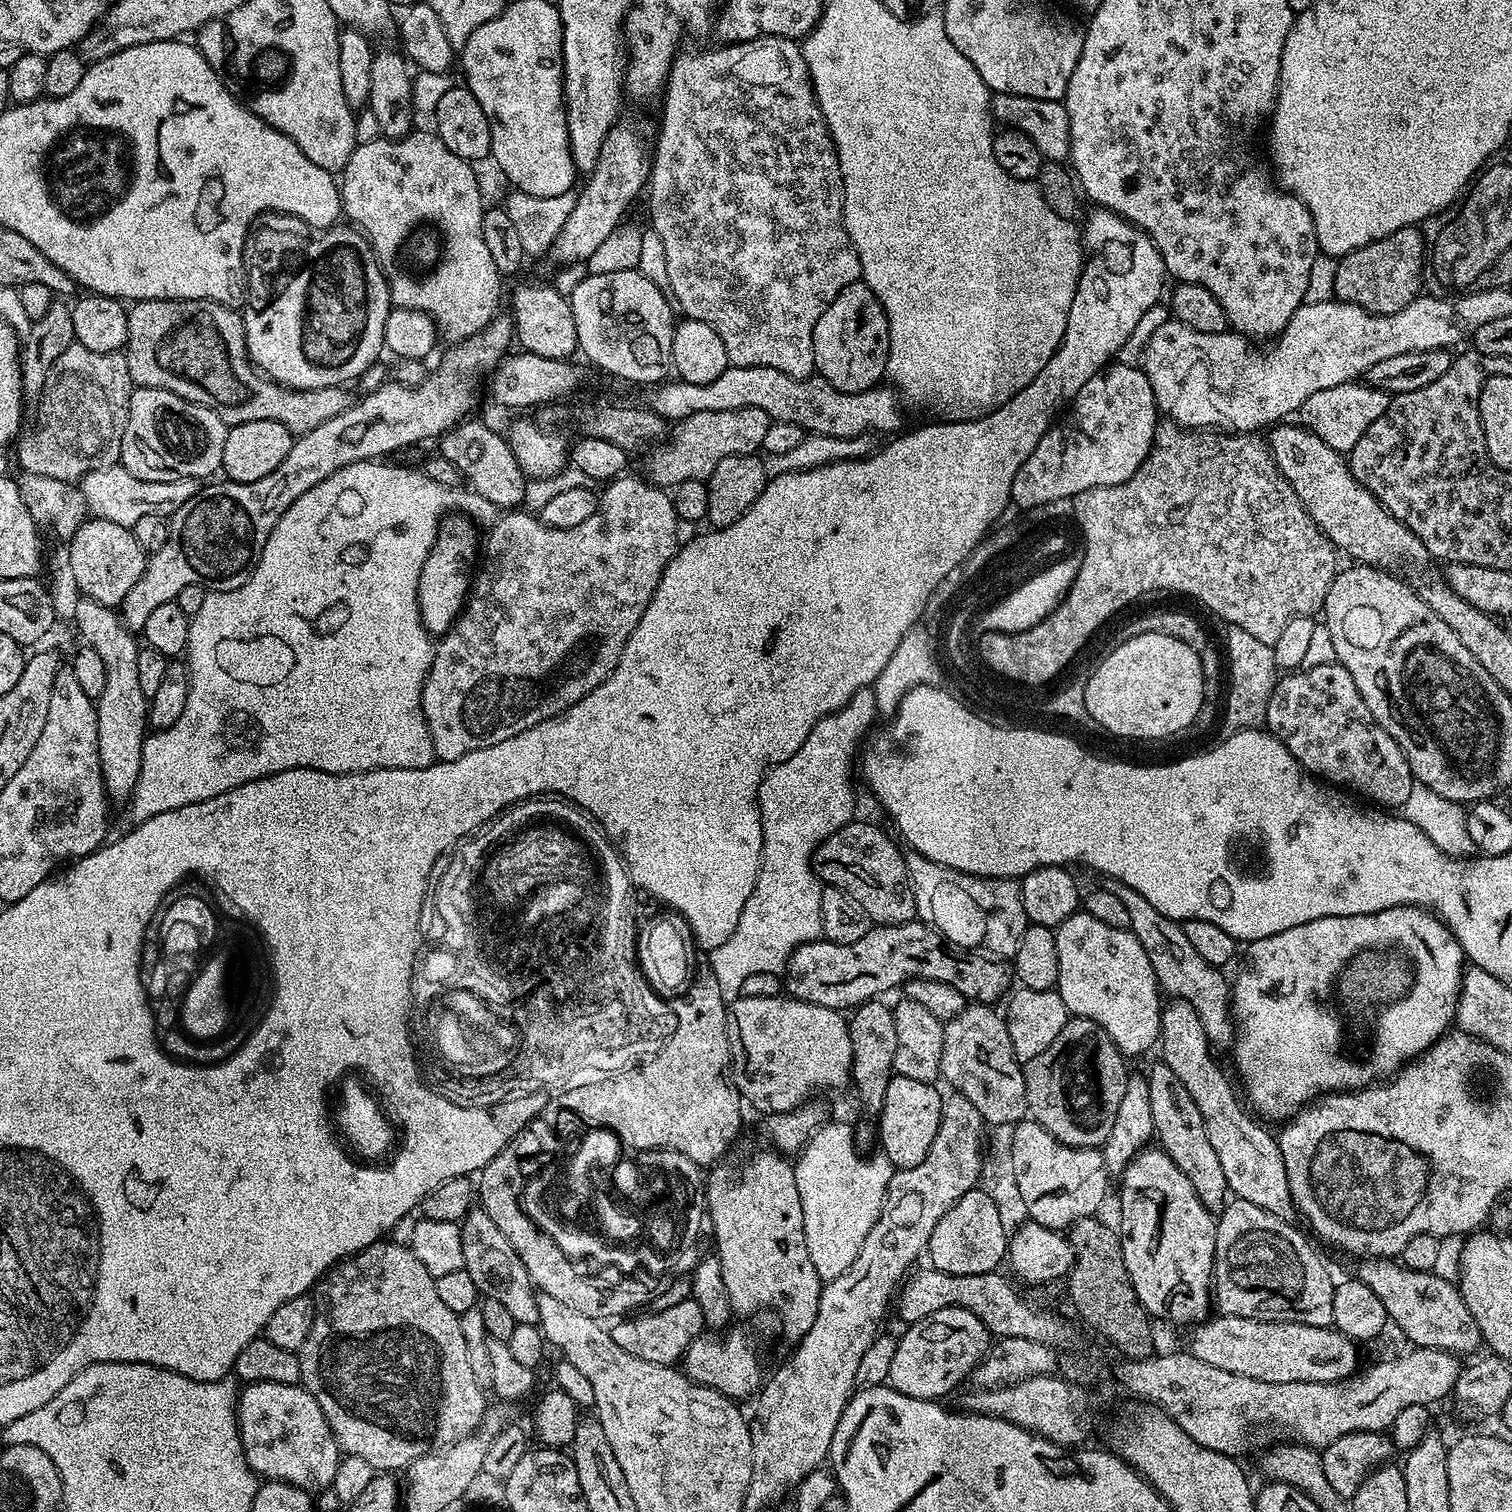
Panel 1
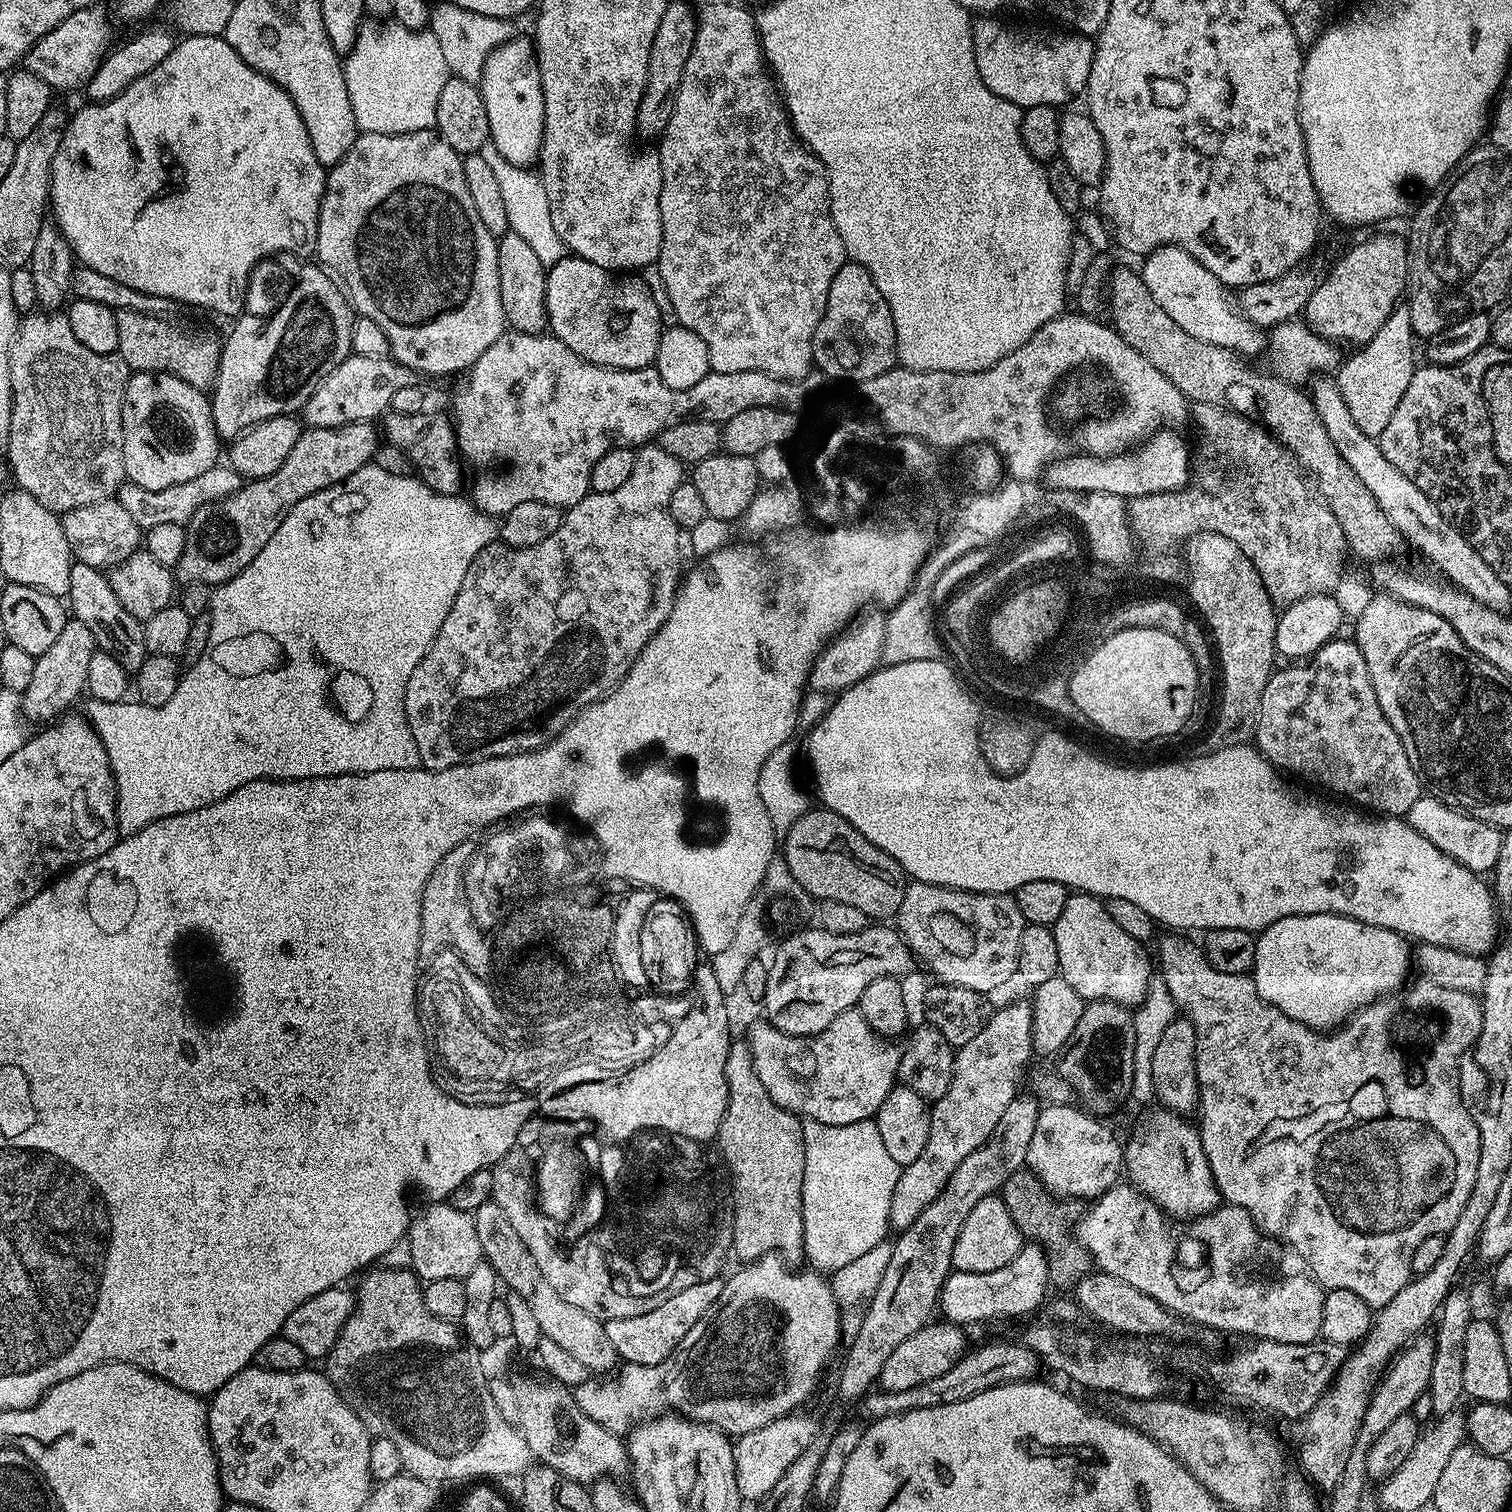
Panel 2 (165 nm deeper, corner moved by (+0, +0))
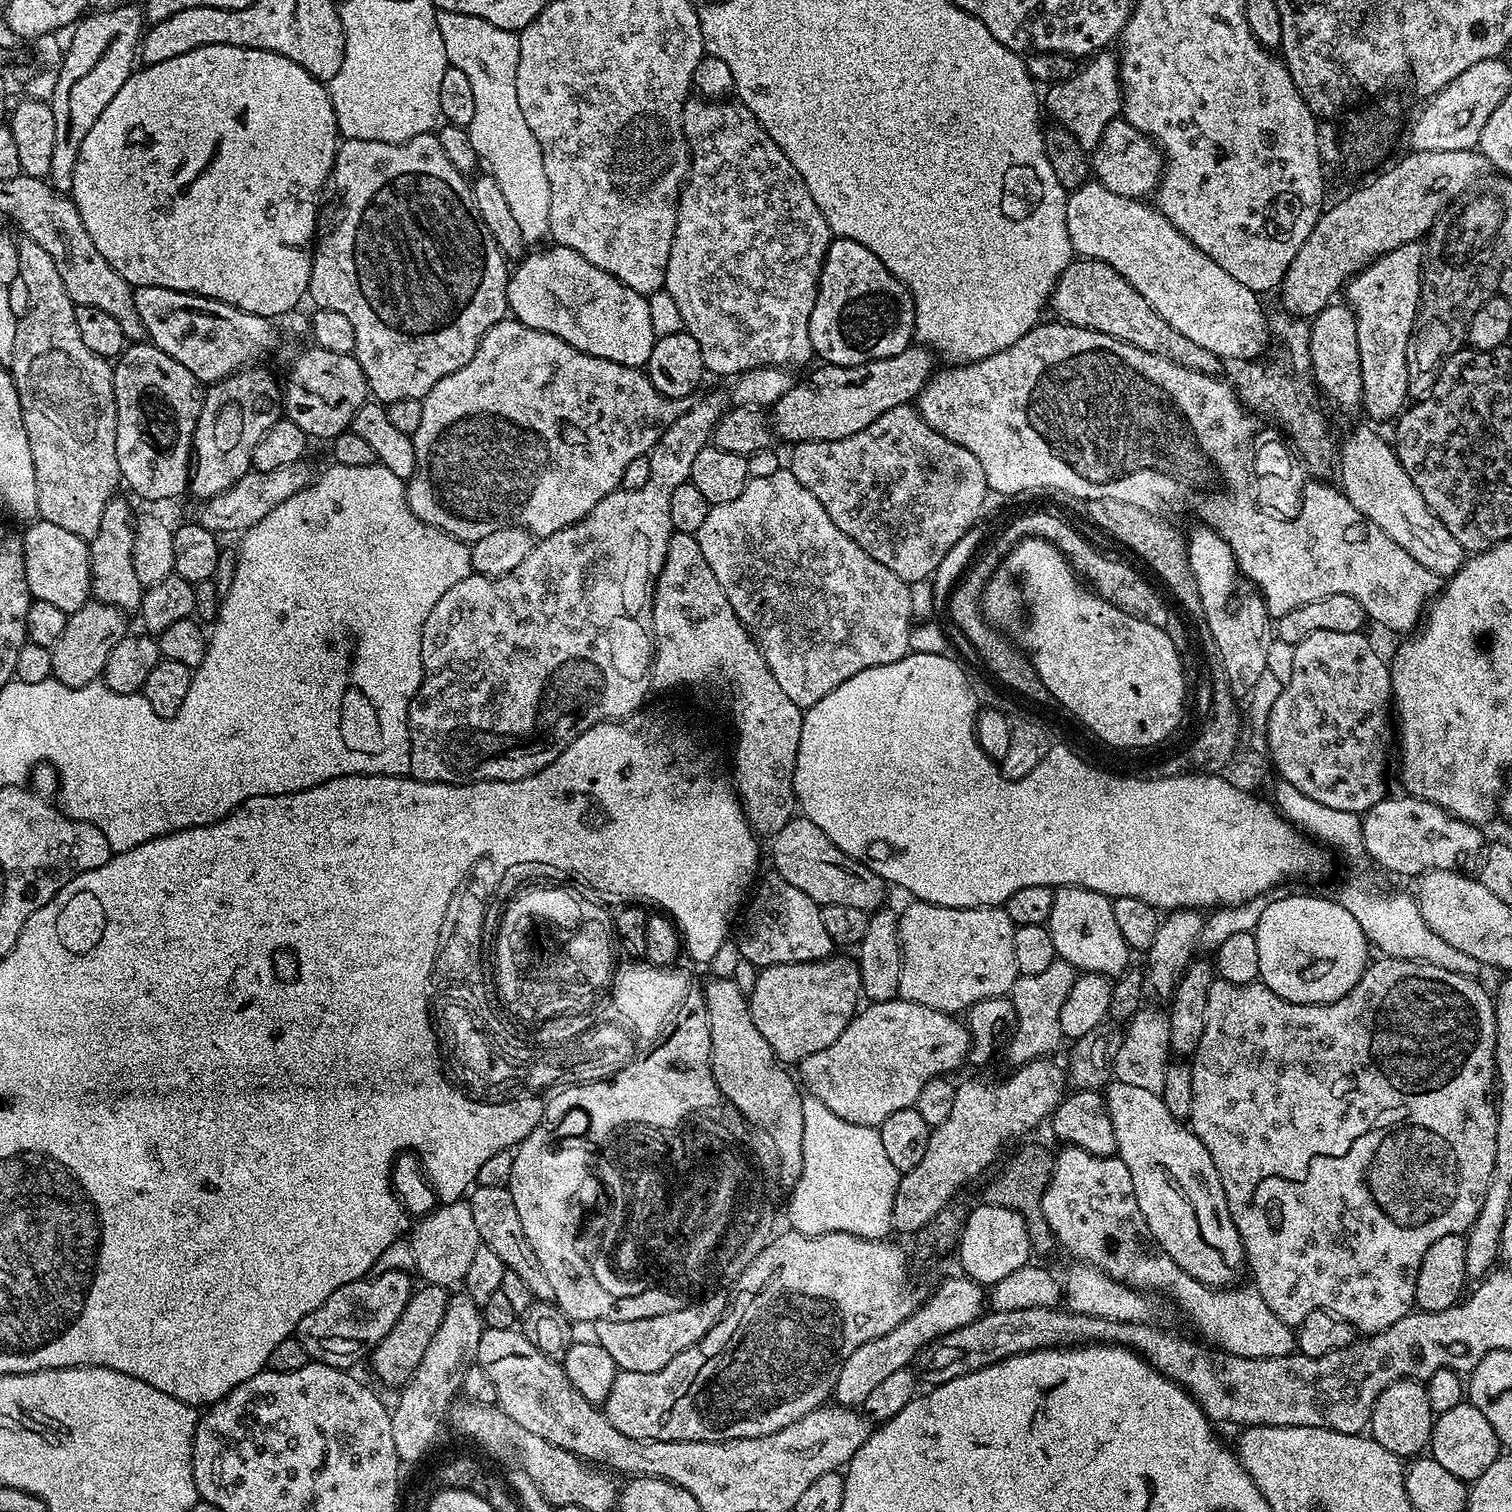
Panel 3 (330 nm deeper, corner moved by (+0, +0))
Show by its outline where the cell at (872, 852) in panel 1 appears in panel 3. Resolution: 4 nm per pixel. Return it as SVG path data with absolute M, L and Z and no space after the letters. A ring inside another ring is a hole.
M803 814L793 815L791 820L771 837L772 864L775 875L786 878L790 886L798 886L815 904L837 904L838 906L855 906L858 910L869 914L877 911L884 900L886 881L874 874L862 862L850 858L814 822L810 822Z

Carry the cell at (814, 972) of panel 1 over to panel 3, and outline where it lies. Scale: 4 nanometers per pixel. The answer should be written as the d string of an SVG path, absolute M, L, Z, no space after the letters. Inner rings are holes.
M833 954L827 960L759 969L750 1007L758 1034L770 1042L777 1060L792 1066L835 1042L852 1020L861 996L859 963Z

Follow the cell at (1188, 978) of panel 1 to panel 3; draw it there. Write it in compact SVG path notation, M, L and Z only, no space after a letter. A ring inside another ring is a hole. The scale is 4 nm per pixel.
M1376 958L1365 968L1362 978L1342 998L1338 998L1329 1004L1295 1004L1270 990L1262 982L1254 984L1235 984L1225 980L1213 979L1208 990L1208 997L1204 1003L1204 1029L1202 1030L1202 1042L1198 1042L1198 1050L1192 1053L1190 1063L1192 1065L1192 1085L1194 1094L1200 1096L1200 1086L1208 1086L1208 1145L1206 1150L1210 1158L1214 1158L1214 1166L1220 1175L1222 1190L1226 1194L1228 1209L1232 1215L1234 1226L1238 1230L1240 1239L1244 1242L1244 1255L1247 1267L1252 1267L1254 1287L1264 1301L1280 1318L1282 1322L1293 1326L1299 1326L1305 1318L1314 1310L1331 1312L1340 1317L1356 1329L1360 1334L1381 1332L1398 1318L1408 1315L1413 1311L1416 1303L1416 1283L1418 1282L1418 1270L1422 1266L1422 1258L1426 1250L1438 1238L1446 1238L1446 1234L1455 1236L1467 1233L1468 1228L1478 1218L1478 1212L1482 1210L1482 1200L1486 1198L1486 1186L1490 1186L1490 1178L1494 1174L1494 1146L1496 1145L1496 1108L1488 1101L1488 1087L1494 1084L1494 1061L1496 1058L1496 1006L1490 992L1487 992L1479 983L1479 979L1470 976L1459 976L1450 970L1442 970L1433 964L1426 964L1418 960L1394 960L1391 958Z

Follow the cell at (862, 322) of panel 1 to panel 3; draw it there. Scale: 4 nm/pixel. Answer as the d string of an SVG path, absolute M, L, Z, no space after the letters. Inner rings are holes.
M850 238L833 239L824 265L820 271L820 285L814 298L814 308L810 310L810 342L813 353L821 356L824 364L837 364L843 368L865 364L871 360L881 360L902 354L913 343L916 326L916 311L908 288L862 242Z

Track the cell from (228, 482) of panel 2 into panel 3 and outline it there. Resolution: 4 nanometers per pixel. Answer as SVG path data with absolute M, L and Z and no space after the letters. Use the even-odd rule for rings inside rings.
M301 458L290 462L290 466L278 466L278 470L266 470L257 472L250 470L238 482L231 484L225 492L217 496L210 496L200 504L195 519L202 526L206 526L217 534L232 532L235 528L247 529L257 524L270 510L277 508L282 502L286 502L294 494L298 494L303 488L307 488L314 479L314 471L307 464L307 459Z

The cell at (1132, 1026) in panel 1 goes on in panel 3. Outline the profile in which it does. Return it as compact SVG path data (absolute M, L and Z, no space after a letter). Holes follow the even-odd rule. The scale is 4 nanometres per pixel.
M1075 886L1057 887L1055 894L1046 927L1050 930L1050 938L1054 938L1057 957L1081 973L1097 972L1100 976L1119 977L1129 967L1130 949L1126 938L1118 931L1112 900L1100 892Z

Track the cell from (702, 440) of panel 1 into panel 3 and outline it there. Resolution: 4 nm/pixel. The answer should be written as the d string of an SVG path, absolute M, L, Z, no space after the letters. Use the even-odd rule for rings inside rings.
M909 346L897 356L843 368L824 364L809 374L809 384L793 383L770 408L770 428L787 442L846 438L874 422L886 410L915 401L932 375L933 353L924 346Z

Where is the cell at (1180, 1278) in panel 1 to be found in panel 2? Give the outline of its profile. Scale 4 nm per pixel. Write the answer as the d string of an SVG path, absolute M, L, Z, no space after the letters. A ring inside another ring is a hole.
M1148 1106L1143 1110L1145 1112L1141 1114L1140 1121L1136 1124L1137 1133L1134 1140L1124 1148L1123 1171L1132 1187L1139 1190L1147 1200L1153 1200L1173 1221L1189 1220L1192 1222L1221 1207L1222 1197L1216 1188L1210 1162L1206 1162L1206 1154L1200 1145L1197 1125L1193 1121L1191 1124L1188 1121L1191 1119L1187 1115L1171 1112L1163 1106Z

